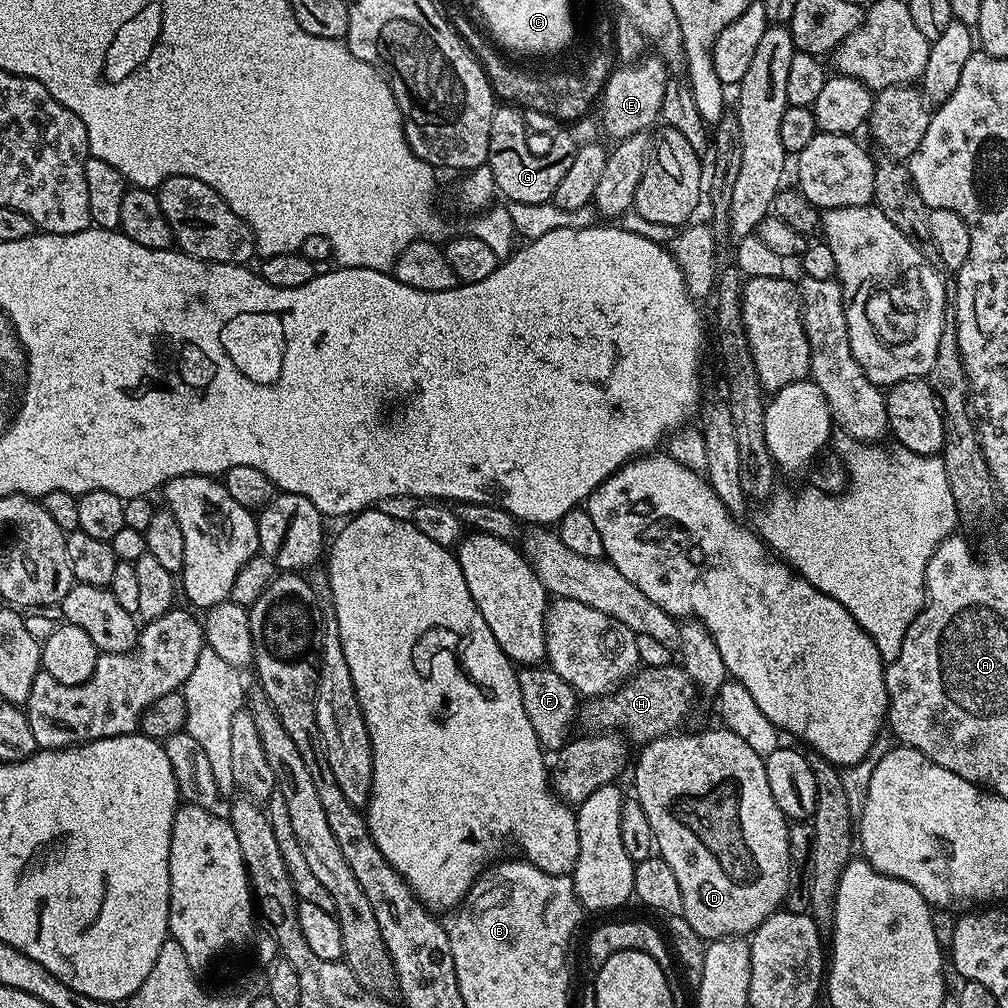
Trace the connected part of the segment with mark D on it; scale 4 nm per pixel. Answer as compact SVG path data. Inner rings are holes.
M717 726L717 728L710 729L709 732L688 732L685 736L680 735L681 734L669 734L667 736L659 736L657 740L652 740L649 744L643 745L643 747L639 749L640 761L636 764L636 792L634 792L634 798L642 806L642 810L646 810L646 818L650 818L650 830L652 831L655 851L666 862L666 866L670 866L670 870L674 870L674 878L678 878L678 886L682 890L682 906L684 907L682 915L686 922L690 924L694 931L696 931L705 942L721 940L724 936L739 936L744 938L755 932L757 926L762 922L766 922L766 918L770 918L770 914L781 911L782 905L785 903L789 887L793 883L792 872L794 873L794 865L790 858L790 842L788 841L790 821L787 816L782 814L782 810L778 810L778 802L774 802L774 794L770 794L770 782L766 782L766 766L764 765L764 757L759 756L754 750L750 750L750 746L746 746L746 742L742 742L742 738L738 738L738 734L734 734L729 730L729 728Z

